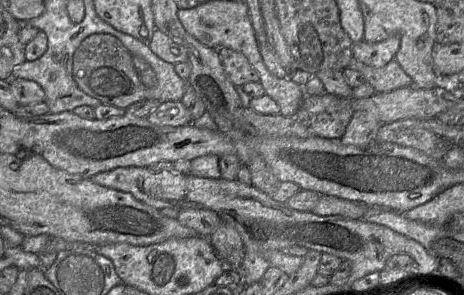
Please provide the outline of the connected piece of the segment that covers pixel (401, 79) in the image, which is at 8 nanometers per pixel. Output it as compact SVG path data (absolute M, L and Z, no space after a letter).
M353 57L348 68L359 71L376 93L387 93L412 85L412 79L403 71L395 58L383 67L372 67Z

